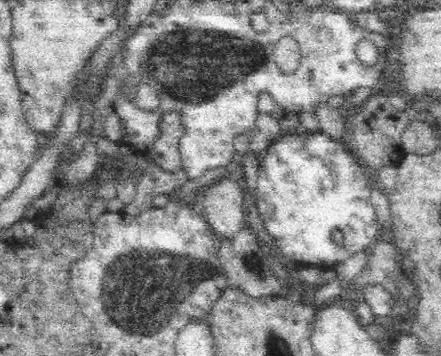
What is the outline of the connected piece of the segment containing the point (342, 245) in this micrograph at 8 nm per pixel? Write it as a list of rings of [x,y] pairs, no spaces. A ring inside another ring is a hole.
[[[322,132],[316,134],[306,133],[305,135],[284,133],[282,137],[270,145],[267,149],[267,154],[257,162],[257,209],[259,209],[265,229],[274,237],[274,240],[277,245],[281,247],[284,254],[290,258],[294,258],[297,262],[305,262],[320,267],[330,267],[346,260],[354,253],[359,252],[362,248],[370,246],[378,234],[379,223],[372,202],[370,202],[367,185],[368,179],[365,166],[352,153],[346,141],[336,141]],[[336,233],[342,235],[340,241],[334,239]]]

